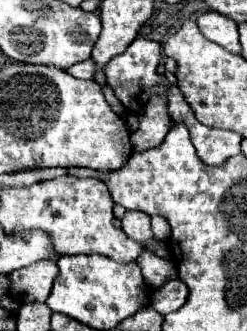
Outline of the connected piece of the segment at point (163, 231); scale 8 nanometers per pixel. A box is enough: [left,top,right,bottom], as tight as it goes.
[152,216,170,240]

